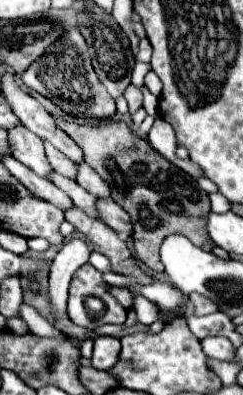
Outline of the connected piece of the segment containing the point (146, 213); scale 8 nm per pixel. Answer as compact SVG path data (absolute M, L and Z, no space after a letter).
M56 118L56 124L62 126L72 140L76 140L76 144L84 150L84 160L102 176L104 182L110 184L112 200L130 214L134 250L140 262L154 272L164 272L158 248L168 234L188 236L192 244L212 252L216 244L210 240L206 230L210 198L204 190L194 186L196 182L192 176L154 152L148 142L134 136L124 122L104 120L104 124L96 124L96 120L66 122Z

